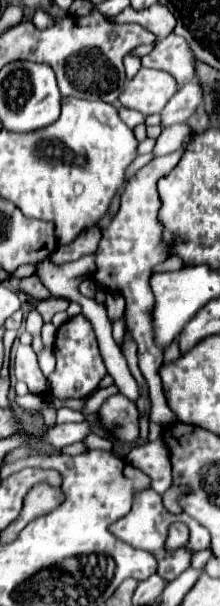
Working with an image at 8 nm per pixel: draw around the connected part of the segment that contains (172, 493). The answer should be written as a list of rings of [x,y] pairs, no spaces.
[[[172,486],[162,498],[164,498],[164,506],[170,510],[170,512],[174,512],[174,514],[180,514],[182,512],[182,506],[178,504],[178,494],[184,494],[184,492],[188,492],[188,488],[184,488],[184,486]]]

